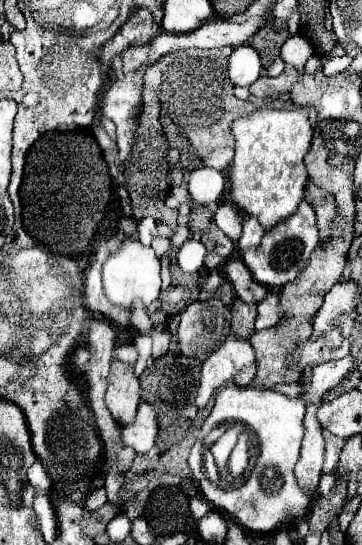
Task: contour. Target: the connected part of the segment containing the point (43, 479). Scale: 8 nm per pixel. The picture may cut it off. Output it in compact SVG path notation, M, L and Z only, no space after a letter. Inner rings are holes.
M37 460L29 470L27 470L27 478L31 482L31 486L37 490L37 494L49 496L51 494L51 478L43 466L41 460Z

